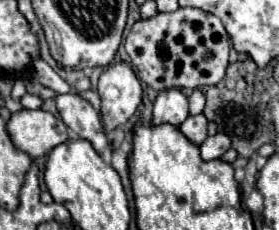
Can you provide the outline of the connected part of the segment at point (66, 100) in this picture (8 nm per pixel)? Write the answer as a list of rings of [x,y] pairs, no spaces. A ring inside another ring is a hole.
[[[61,94],[57,96],[57,110],[61,114],[61,120],[71,130],[71,134],[91,142],[91,146],[97,152],[111,148],[111,142],[103,130],[101,118],[87,100],[83,100],[77,94]]]

